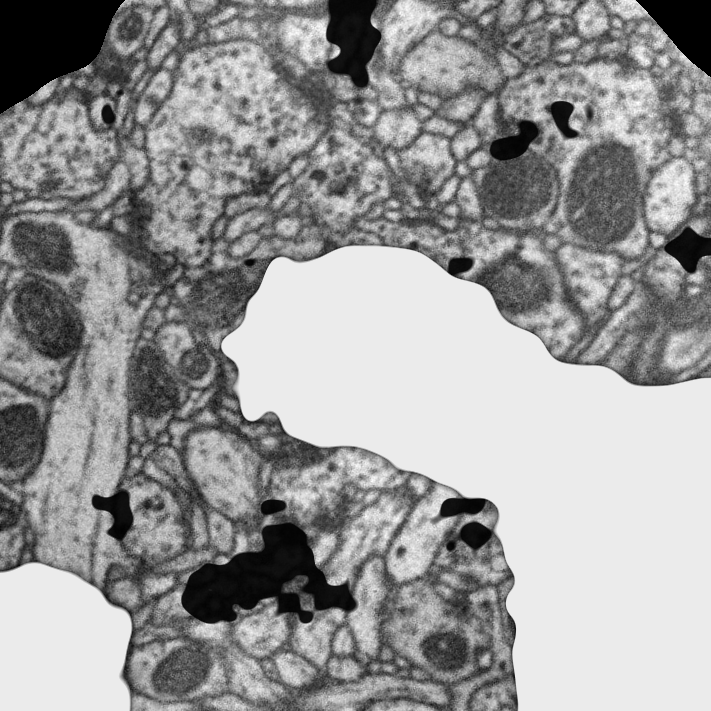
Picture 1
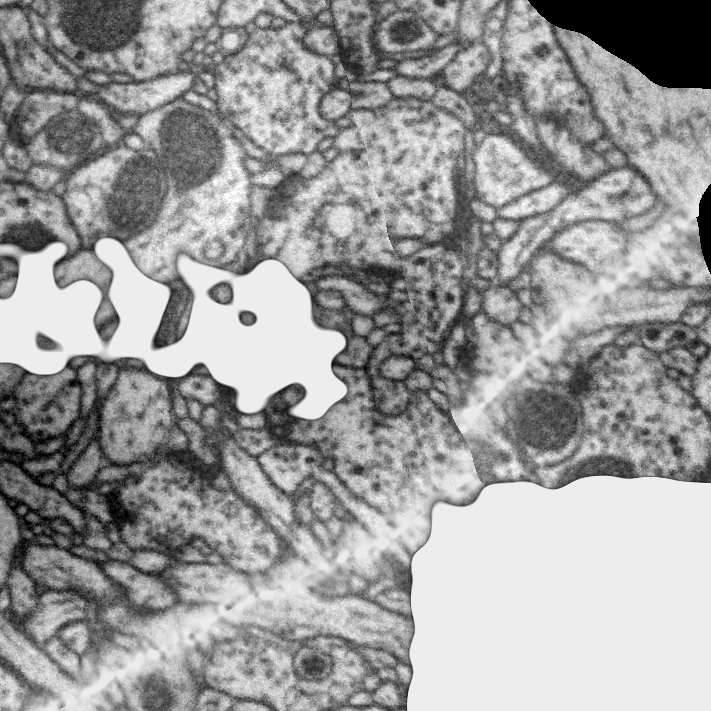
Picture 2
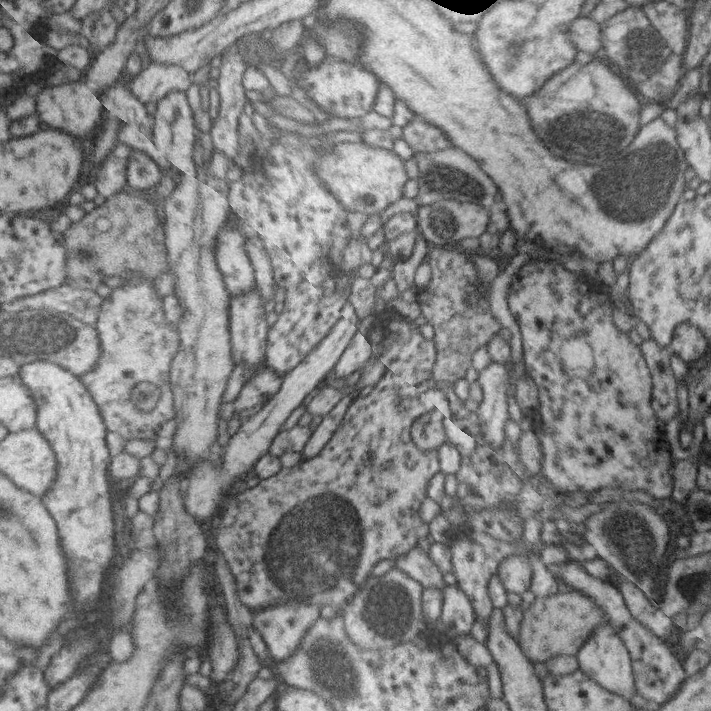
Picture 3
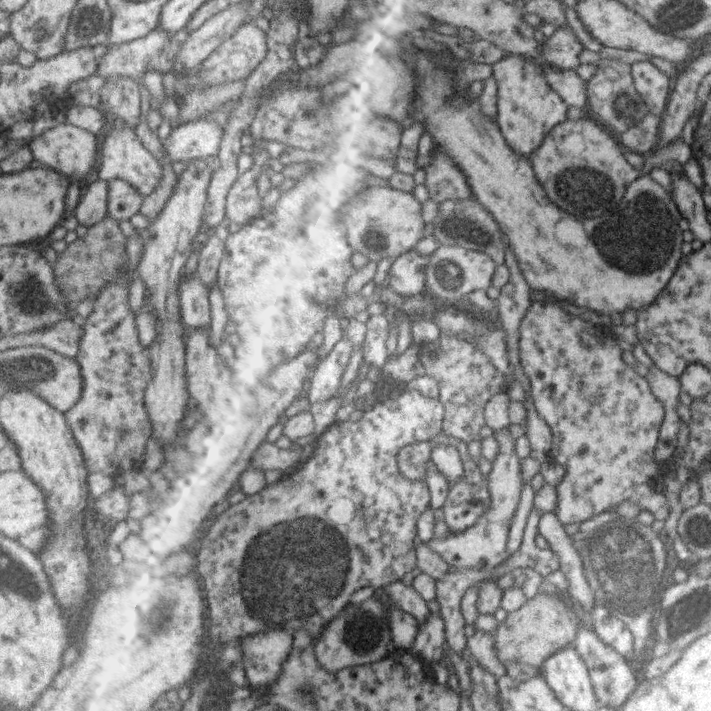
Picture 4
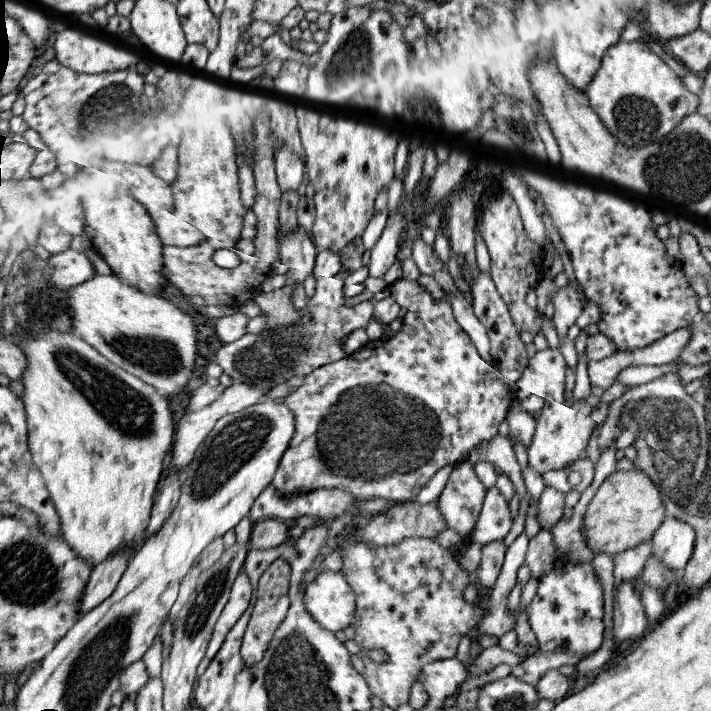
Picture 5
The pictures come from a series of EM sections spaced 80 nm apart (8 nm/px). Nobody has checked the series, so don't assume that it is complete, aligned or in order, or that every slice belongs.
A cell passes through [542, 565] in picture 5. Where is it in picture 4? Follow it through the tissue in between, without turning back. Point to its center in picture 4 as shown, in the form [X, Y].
[481, 644]

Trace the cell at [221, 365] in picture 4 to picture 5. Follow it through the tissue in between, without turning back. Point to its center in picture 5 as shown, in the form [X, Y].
[291, 352]

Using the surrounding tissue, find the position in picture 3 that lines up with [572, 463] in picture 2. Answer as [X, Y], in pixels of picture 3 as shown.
[355, 644]

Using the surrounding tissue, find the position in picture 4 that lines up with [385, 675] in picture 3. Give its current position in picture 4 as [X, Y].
[359, 694]

